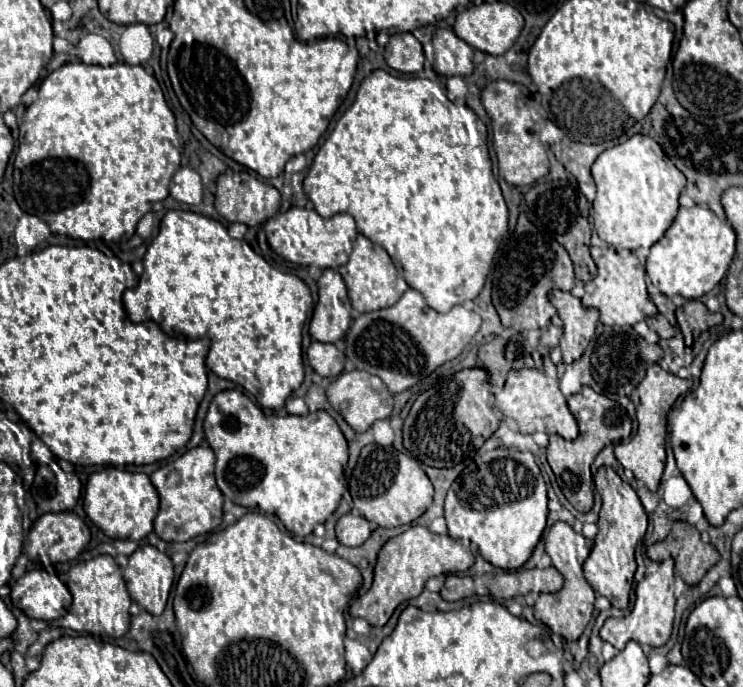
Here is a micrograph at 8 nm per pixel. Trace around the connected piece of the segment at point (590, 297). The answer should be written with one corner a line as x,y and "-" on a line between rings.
602,245
590,247
592,259
598,267
598,275
584,285
584,307
596,307
600,311
600,323
604,325
634,325
648,315
656,315
658,309
646,293
646,271
634,253
618,253
616,249

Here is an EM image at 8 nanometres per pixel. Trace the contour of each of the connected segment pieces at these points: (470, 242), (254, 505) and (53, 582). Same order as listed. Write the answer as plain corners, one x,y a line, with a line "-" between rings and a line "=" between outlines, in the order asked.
376,69
370,77
366,77
362,81
362,85
356,93
354,105
338,119
334,131
324,141
324,145
318,149
318,153
310,165
310,171
304,179
304,193
314,203
314,209
318,211
318,215
322,215
322,217
332,217
338,213
352,215
358,225
358,231
364,237
368,237
372,243
382,245
388,251
393,263
402,269
406,283
410,287
414,287
416,291
420,291
424,295
426,303
440,313
450,311
454,305
464,303
466,299
478,297
478,293
482,291
484,281
493,267
499,244
508,234
508,208
500,193
500,185
492,173
490,153
488,153
488,145
486,145
486,129
484,129
484,125
478,123
478,117
474,115
474,111
468,109
466,105
452,103
436,81
422,79
422,77
400,79
400,77
386,73
384,69
=
222,391
208,407
204,435
216,455
216,483
222,495
236,505
276,515
292,535
310,535
318,523
324,523
336,511
342,493
346,491
342,475
344,465
348,463
348,445
338,423
326,411
308,413
304,417
264,415
264,411
242,391
=
35,568
12,583
12,605
30,619
54,621
68,613
72,595
56,573

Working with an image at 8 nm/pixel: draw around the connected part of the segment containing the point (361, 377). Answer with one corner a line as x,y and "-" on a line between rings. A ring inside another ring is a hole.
346,371
342,375
338,375
330,387
328,387
328,401
334,407
336,413
340,413
344,417
344,421
356,431
356,433
364,433
370,429
370,425
378,419
388,419
392,413
392,405
394,399
390,395
390,391
386,389
384,381
376,375
370,375
368,371

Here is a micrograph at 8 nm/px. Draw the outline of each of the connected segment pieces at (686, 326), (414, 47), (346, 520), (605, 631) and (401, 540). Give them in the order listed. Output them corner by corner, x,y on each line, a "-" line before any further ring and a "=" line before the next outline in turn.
695,299
688,300
684,306
676,310
676,319
678,326
683,334
692,333
694,342
700,336
702,331
706,331
708,327
720,323
718,313
712,313
706,309
706,305
702,301
=
396,33
386,45
384,59
400,73
420,73
424,65
424,51
412,33
=
346,513
336,523
336,537
346,547
358,547
362,545
372,533
370,521
366,521
358,513
=
664,559
658,567
656,573
646,575
638,585
636,585
636,601
628,617
622,619
606,619
600,637
608,643
612,643
616,649
622,649
628,639
638,641
640,645
650,645
650,647
662,647
670,633
672,633
672,623
674,623
674,561
=
412,525
408,531
384,543
374,567
374,583
364,597
356,599
350,605
350,615
366,619
370,625
382,627
386,625
386,621
400,603
410,601
422,593
424,583
430,577
464,573
472,567
472,563
474,563
472,551
464,547
460,541
452,539
450,535
436,535
424,525

